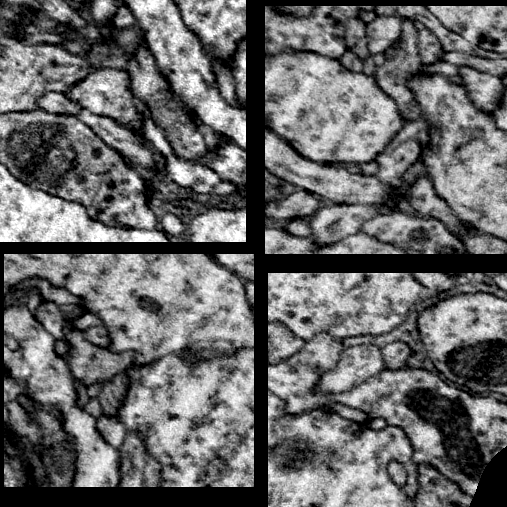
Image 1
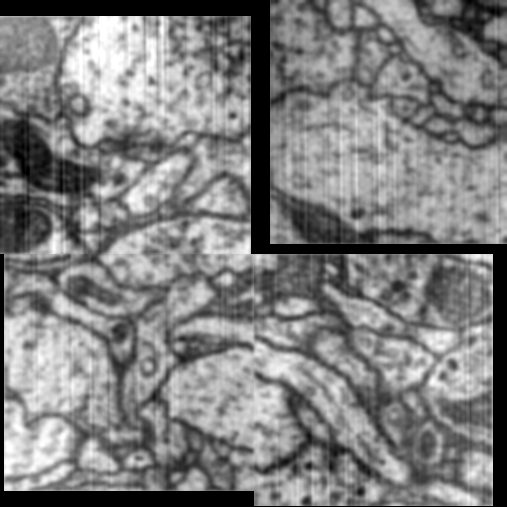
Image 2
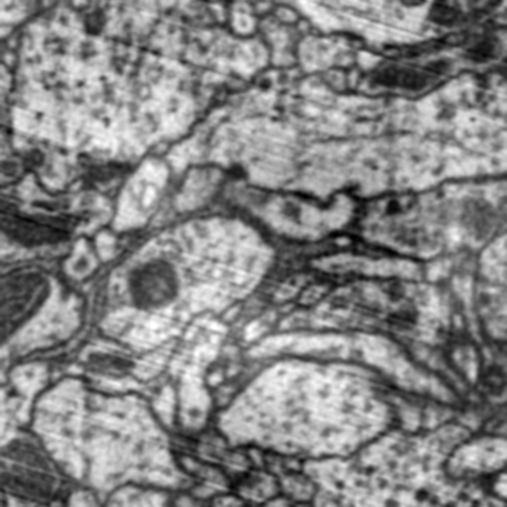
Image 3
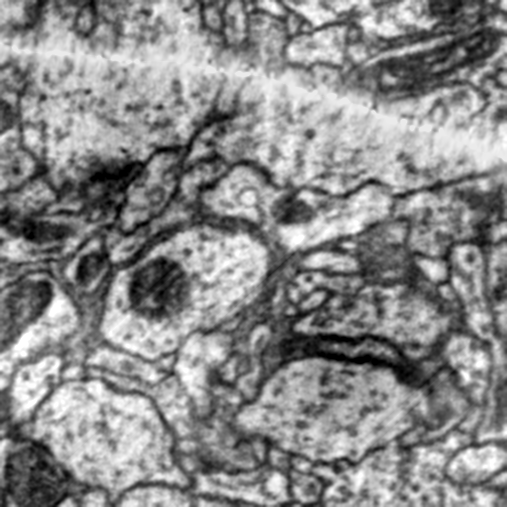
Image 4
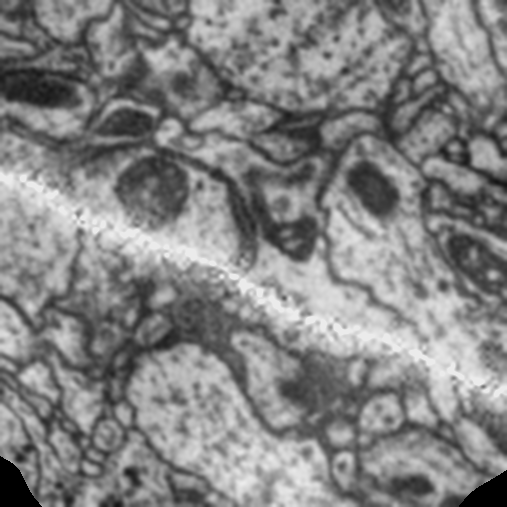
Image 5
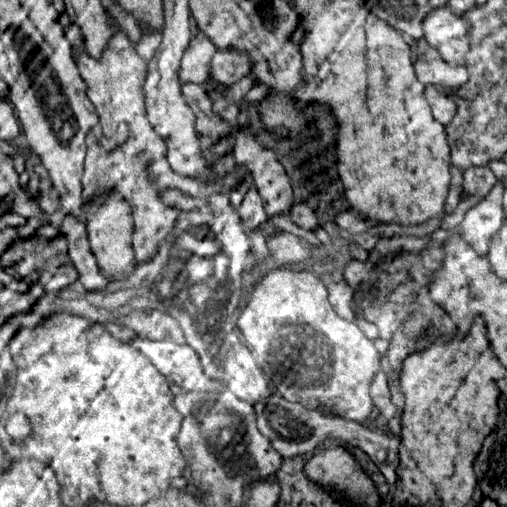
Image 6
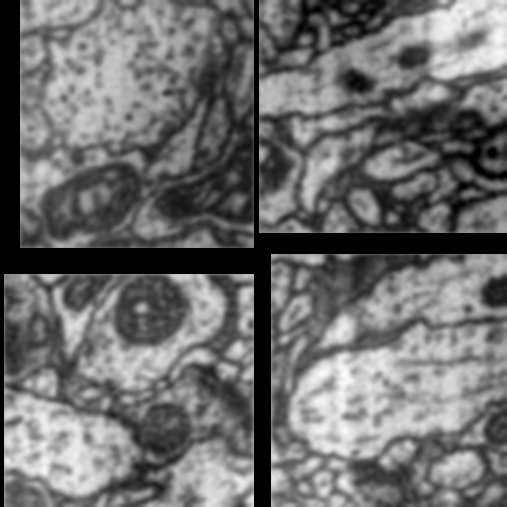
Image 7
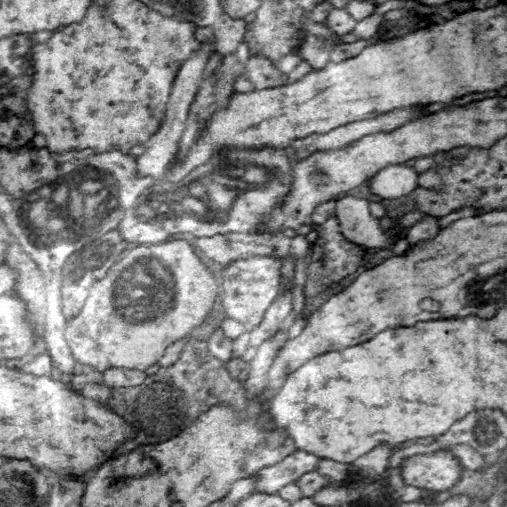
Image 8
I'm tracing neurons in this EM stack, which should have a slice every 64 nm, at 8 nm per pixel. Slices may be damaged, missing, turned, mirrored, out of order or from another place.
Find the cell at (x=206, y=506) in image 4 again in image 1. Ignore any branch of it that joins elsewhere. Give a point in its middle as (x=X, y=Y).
(x=485, y=90)

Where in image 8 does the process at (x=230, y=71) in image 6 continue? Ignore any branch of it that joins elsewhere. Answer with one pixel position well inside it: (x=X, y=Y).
(x=427, y=230)

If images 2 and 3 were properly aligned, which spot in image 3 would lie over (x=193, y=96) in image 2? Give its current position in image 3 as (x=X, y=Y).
(x=141, y=110)

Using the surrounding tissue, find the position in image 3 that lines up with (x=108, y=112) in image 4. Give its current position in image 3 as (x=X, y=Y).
(x=100, y=110)

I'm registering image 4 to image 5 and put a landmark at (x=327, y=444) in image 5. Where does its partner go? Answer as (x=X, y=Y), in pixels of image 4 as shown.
(x=449, y=320)

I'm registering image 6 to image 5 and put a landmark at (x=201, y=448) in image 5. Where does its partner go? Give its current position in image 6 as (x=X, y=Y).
(x=407, y=123)

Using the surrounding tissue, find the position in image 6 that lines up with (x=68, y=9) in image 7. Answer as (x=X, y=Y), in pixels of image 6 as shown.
(x=39, y=484)

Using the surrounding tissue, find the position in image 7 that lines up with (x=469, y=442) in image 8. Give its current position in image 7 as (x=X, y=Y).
(x=486, y=441)

